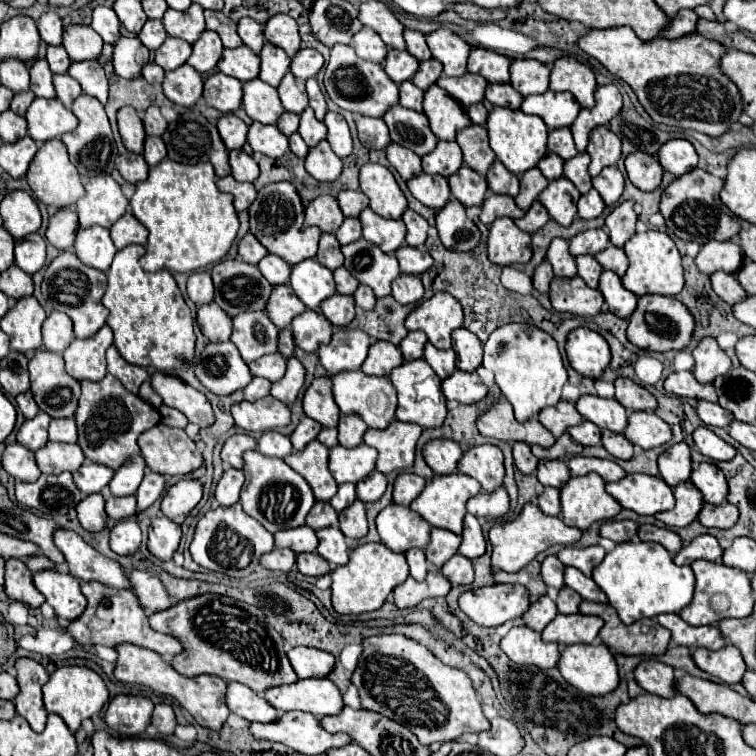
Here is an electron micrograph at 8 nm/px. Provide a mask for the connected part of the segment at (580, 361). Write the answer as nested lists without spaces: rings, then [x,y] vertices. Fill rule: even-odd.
[[[575,328],[567,336],[567,356],[581,376],[597,380],[609,366],[609,344],[599,332],[589,328]]]

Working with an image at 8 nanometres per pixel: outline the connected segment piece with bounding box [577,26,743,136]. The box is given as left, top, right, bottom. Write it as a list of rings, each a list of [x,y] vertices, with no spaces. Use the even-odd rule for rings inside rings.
[[[619,26],[587,30],[577,40],[577,46],[581,46],[585,54],[597,58],[611,74],[627,82],[645,112],[659,124],[719,136],[727,132],[743,112],[737,86],[719,70],[719,58],[727,50],[699,34],[675,40],[659,38],[657,42],[641,42],[629,26]]]

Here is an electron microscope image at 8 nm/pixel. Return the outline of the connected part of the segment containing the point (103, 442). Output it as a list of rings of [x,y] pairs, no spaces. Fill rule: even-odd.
[[[107,374],[99,382],[89,382],[89,380],[81,382],[81,398],[79,398],[79,408],[75,412],[75,422],[79,430],[77,444],[81,446],[85,458],[117,470],[129,458],[141,454],[137,438],[145,430],[159,424],[161,414],[141,396],[135,396],[129,390],[125,390],[125,386],[121,386],[117,378]]]

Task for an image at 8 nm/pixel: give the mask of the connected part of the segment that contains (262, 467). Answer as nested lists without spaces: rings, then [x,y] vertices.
[[[249,450],[245,452],[243,460],[245,460],[245,468],[243,468],[245,484],[241,490],[243,510],[255,520],[259,520],[273,534],[279,530],[303,526],[315,502],[313,492],[309,490],[309,484],[279,458],[269,458],[257,450]]]

